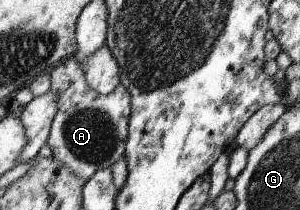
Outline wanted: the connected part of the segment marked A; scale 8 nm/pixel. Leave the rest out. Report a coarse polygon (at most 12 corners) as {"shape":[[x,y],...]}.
{"shape":[[73,57],[59,92],[47,145],[89,181],[124,157],[129,92],[89,88]]}

